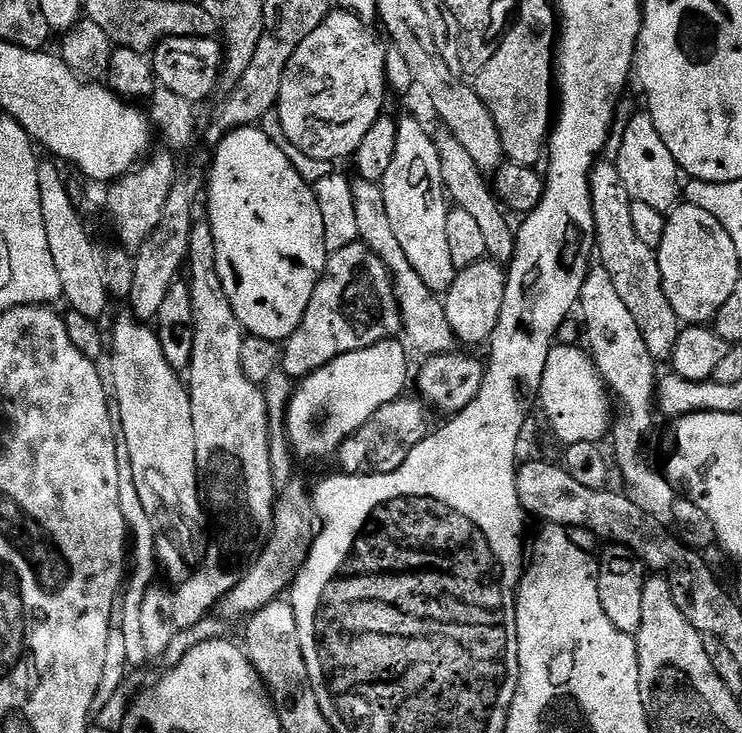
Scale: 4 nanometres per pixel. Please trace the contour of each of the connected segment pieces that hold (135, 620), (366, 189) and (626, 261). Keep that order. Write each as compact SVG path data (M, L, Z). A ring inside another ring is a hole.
M117 435L115 442L118 463L118 492L119 506L122 511L123 521L126 522L128 535L130 537L130 550L132 559L134 558L134 568L130 570L130 575L122 594L122 620L118 622L118 628L112 629L108 634L105 669L102 672L102 681L99 683L98 691L91 703L91 710L95 715L99 710L110 702L114 696L114 691L123 687L125 683L128 663L132 666L140 666L147 663L149 659L146 649L143 647L142 631L142 601L149 588L153 585L156 572L159 573L160 561L158 555L158 535L152 519L153 515L148 512L142 504L138 495L138 488L134 485L134 472L130 463L129 447L126 445L126 438Z
M356 178L352 180L352 193L354 215L360 235L359 243L373 251L382 262L386 262L388 272L392 276L392 284L395 286L396 300L399 302L400 317L403 320L401 331L405 341L413 351L416 349L422 353L422 356L438 356L453 351L457 339L450 328L444 303L415 273L410 265L410 258L406 258L405 252L402 251L402 246L394 235L394 229L390 227L390 217L386 214L386 202L380 184Z
M597 163L592 177L592 205L598 260L610 274L614 287L618 289L622 302L626 302L634 322L638 322L638 330L642 330L642 342L646 342L646 350L650 350L650 354L657 362L664 362L671 357L678 342L682 321L678 318L678 314L674 314L670 298L666 298L656 249L646 246L646 242L639 240L638 233L634 231L630 215L633 199L622 182L622 174L618 174L615 163L604 163Z

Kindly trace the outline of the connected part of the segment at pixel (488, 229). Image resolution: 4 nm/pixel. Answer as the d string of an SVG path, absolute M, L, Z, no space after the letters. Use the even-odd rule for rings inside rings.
M440 130L440 133L435 133L434 139L438 150L438 162L442 162L442 182L449 201L455 207L466 210L466 214L470 214L476 220L486 241L488 256L492 260L511 261L516 253L516 233L513 225L508 225L509 217L500 201L496 199L489 177L474 163L474 158L470 158L469 152L462 147L462 142L458 142L458 138L454 138L454 134Z

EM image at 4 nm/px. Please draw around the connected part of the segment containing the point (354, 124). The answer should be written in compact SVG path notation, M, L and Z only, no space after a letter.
M343 10L329 12L322 26L318 26L318 30L314 30L314 34L310 34L310 38L306 38L306 42L302 42L298 50L294 50L294 58L290 58L282 74L280 101L277 102L274 111L281 120L287 143L310 158L333 162L352 158L362 138L369 133L370 128L385 111L384 92L389 91L388 48L385 41L383 39L380 41L368 28L371 27L352 12Z

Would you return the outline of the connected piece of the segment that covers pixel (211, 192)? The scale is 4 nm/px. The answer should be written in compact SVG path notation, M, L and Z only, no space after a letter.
M253 126L251 128L235 128L233 132L229 132L225 136L224 141L220 144L215 145L214 152L216 157L213 155L210 160L210 171L206 181L206 204L208 200L208 213L206 213L206 219L208 225L214 230L214 254L216 255L216 269L218 270L218 278L222 278L222 290L226 290L226 298L230 298L230 306L234 306L234 314L238 318L238 322L244 328L245 333L257 336L263 340L274 340L277 342L287 341L289 336L294 334L294 330L298 330L298 326L302 322L302 318L306 314L306 306L310 306L310 298L314 294L314 290L318 286L318 282L324 277L324 267L328 265L329 253L326 250L326 226L322 222L322 210L318 210L318 198L316 197L315 187L311 183L303 180L302 175L298 174L298 170L290 162L290 158L284 153L283 147L280 147L274 141L266 136L260 126Z

